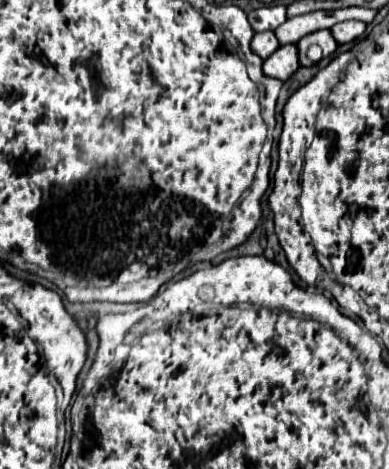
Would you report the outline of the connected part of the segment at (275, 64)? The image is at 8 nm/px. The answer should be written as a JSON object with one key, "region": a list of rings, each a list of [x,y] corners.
{"region":[[[279,46],[265,62],[263,62],[263,74],[277,80],[289,80],[299,68],[297,48],[295,46]]]}

